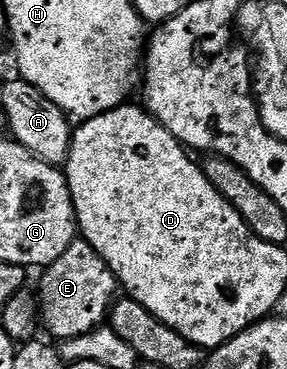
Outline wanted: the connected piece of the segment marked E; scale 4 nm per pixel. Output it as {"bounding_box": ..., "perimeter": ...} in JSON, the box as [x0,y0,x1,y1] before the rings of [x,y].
{"bounding_box":[38,240,118,340],"perimeter":[[[83,240],[72,242],[41,274],[38,314],[43,329],[45,326],[56,340],[86,336],[109,321],[112,304],[118,297],[118,283],[106,260],[94,252],[91,244]]]}

